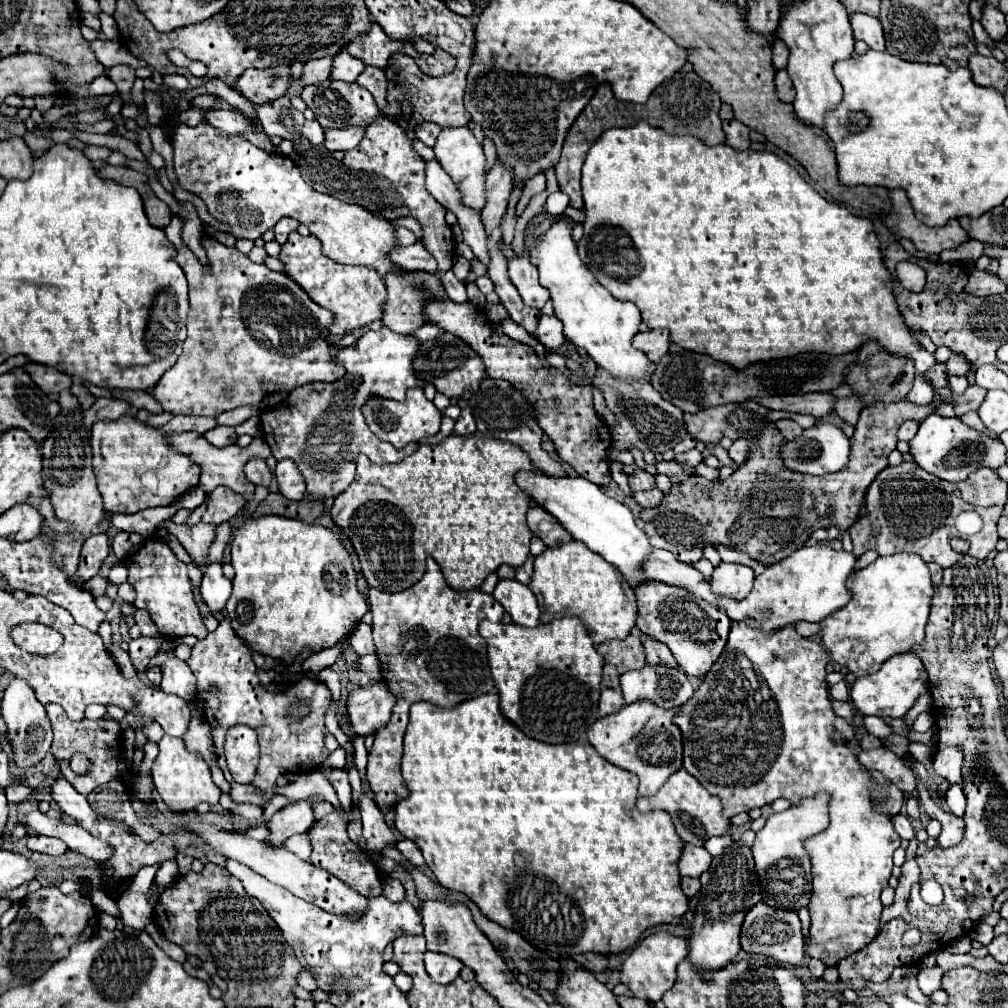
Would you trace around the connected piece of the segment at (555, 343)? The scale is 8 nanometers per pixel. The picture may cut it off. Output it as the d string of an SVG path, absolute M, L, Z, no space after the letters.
M540 316L540 326L536 334L538 342L544 344L548 350L556 350L564 344L564 332L562 332L562 322L556 316Z

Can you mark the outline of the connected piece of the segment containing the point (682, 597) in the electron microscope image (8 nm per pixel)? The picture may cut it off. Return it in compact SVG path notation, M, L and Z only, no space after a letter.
M644 582L642 586L636 586L636 598L636 628L640 628L640 632L648 634L650 638L666 642L666 646L678 662L678 668L684 674L704 678L712 664L718 660L720 652L724 650L730 630L730 618L706 600L664 582Z

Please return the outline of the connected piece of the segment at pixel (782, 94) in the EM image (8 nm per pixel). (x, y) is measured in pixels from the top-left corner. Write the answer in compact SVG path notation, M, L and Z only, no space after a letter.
M786 68L776 72L776 90L778 90L778 98L782 98L782 102L794 100L794 86L792 86L792 80L790 80Z

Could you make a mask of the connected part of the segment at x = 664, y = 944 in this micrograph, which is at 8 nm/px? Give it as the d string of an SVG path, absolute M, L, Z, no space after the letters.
M656 932L646 936L636 950L624 960L620 968L620 982L626 984L634 996L646 1002L658 1002L666 990L674 984L676 966L686 958L686 940L670 932Z

